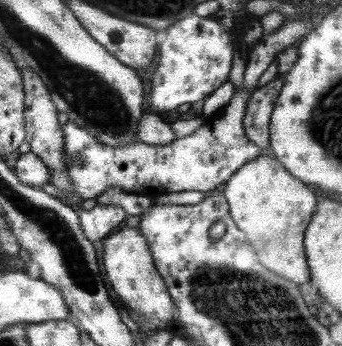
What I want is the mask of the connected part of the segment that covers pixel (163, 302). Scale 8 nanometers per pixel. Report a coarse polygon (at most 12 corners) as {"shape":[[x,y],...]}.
{"shape":[[115,229],[104,277],[119,306],[175,325],[146,237]]}

